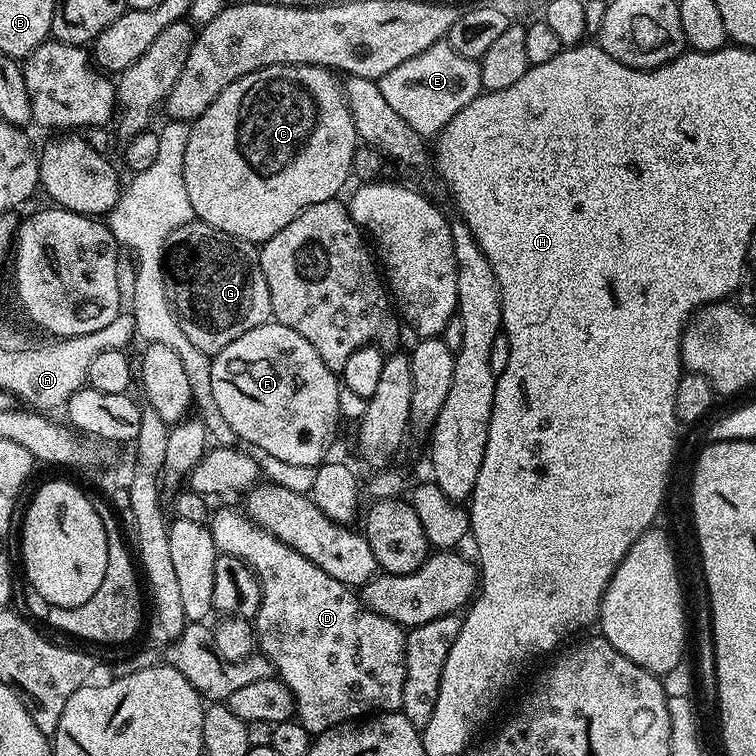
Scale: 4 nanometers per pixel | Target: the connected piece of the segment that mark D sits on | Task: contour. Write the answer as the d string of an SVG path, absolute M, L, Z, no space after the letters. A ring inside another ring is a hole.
M220 508L211 513L210 527L214 534L214 542L217 549L225 556L233 556L246 564L251 572L256 576L256 581L260 584L260 605L254 617L254 640L258 645L259 655L262 655L271 662L275 675L290 690L290 694L296 703L295 719L299 720L302 727L310 733L319 734L321 732L331 732L340 724L359 721L373 714L396 714L400 712L402 706L402 686L406 678L406 658L404 657L405 629L400 625L390 622L390 618L382 618L382 614L374 614L364 605L363 600L349 585L338 582L338 578L330 578L326 570L314 566L310 558L298 554L286 542L279 540L274 534L270 534L265 528L260 528L243 511L236 508Z

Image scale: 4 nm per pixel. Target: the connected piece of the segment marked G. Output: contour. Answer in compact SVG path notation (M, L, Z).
M193 222L186 226L178 226L178 230L174 230L174 234L170 234L166 249L166 275L164 281L168 287L168 301L171 302L172 308L176 312L176 321L182 326L186 338L190 338L191 344L198 346L198 350L202 350L207 356L215 356L230 342L234 342L234 338L242 338L242 334L246 334L246 330L254 330L273 319L272 307L270 306L270 286L266 286L266 274L262 274L257 245L251 244L248 240L239 240L237 236L226 234L209 224Z

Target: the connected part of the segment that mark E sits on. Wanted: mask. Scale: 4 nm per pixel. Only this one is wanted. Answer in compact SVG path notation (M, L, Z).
M446 42L430 46L422 50L422 54L414 54L414 58L406 58L402 66L394 66L394 70L390 70L390 74L383 76L378 83L382 90L382 98L386 98L389 106L398 113L398 118L410 122L417 134L425 138L439 134L450 122L450 118L454 118L458 110L465 108L482 91L479 63L470 58L462 58L462 54L458 54L458 50L454 50Z

